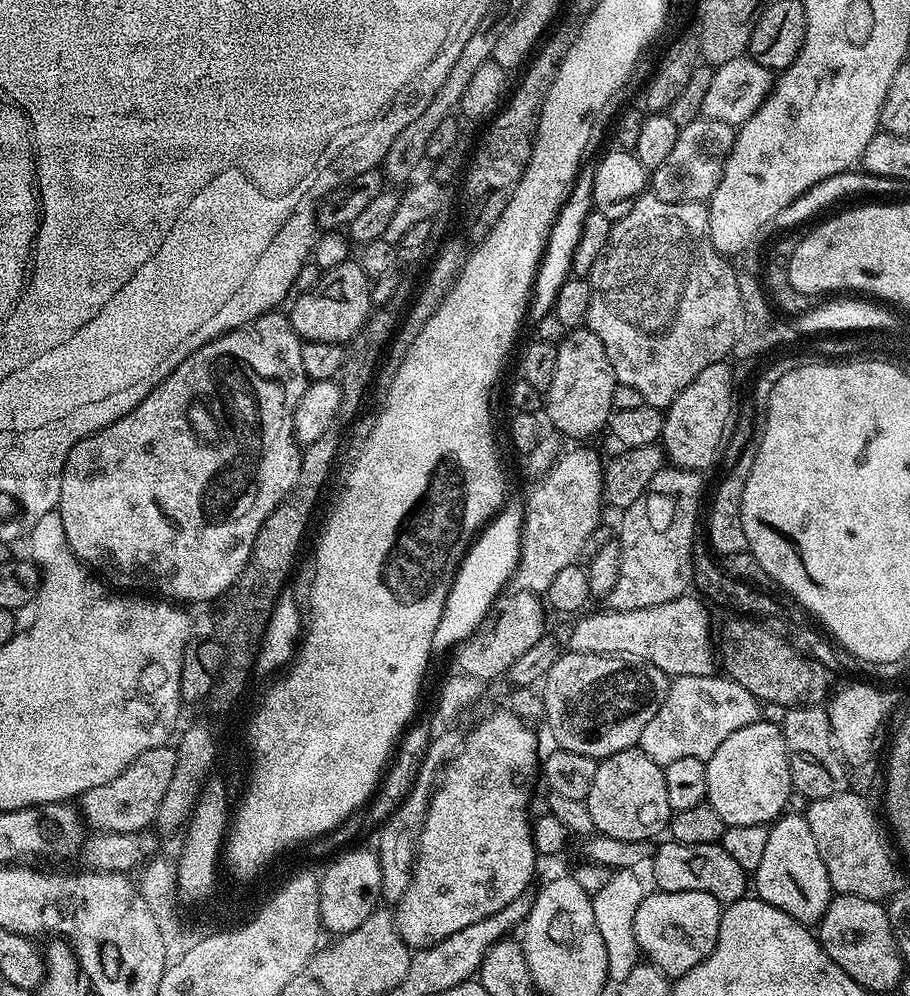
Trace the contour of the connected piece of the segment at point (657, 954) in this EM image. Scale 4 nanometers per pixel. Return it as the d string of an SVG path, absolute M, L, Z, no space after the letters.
M702 890L649 891L633 918L633 934L639 955L669 978L694 970L694 966L702 963L718 942L721 911L720 900L702 894Z

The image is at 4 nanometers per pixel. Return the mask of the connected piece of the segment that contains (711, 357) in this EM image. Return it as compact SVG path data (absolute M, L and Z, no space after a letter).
M645 194L639 196L634 202L634 210L630 210L630 214L626 214L626 218L613 223L610 242L606 242L606 250L602 250L598 262L594 262L592 267L590 277L592 297L590 298L586 327L594 334L598 334L598 338L602 338L602 346L606 346L606 358L610 358L610 366L614 366L617 381L626 386L634 386L642 394L646 404L653 404L661 410L667 409L668 405L674 402L674 398L678 398L678 394L682 394L682 390L686 390L686 386L690 386L690 382L694 382L694 378L698 378L698 374L702 374L702 370L706 370L706 366L721 363L725 359L724 355L727 357L731 353L734 346L736 320L742 315L742 298L738 294L737 269L732 269L728 264L731 263L716 249L710 238L707 203L698 200L694 202L664 202L653 194Z

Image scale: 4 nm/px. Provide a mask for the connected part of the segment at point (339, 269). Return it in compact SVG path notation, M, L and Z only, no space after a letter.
M352 258L325 271L313 289L299 293L296 298L296 301L291 301L290 319L301 341L344 344L358 337L360 328L369 321L374 308L370 277L364 273L359 262Z

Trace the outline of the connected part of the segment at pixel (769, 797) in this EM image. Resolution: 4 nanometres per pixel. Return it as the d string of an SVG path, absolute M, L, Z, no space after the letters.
M759 719L750 726L742 726L742 730L734 730L706 763L706 803L729 828L771 825L794 796L784 729L778 725Z

